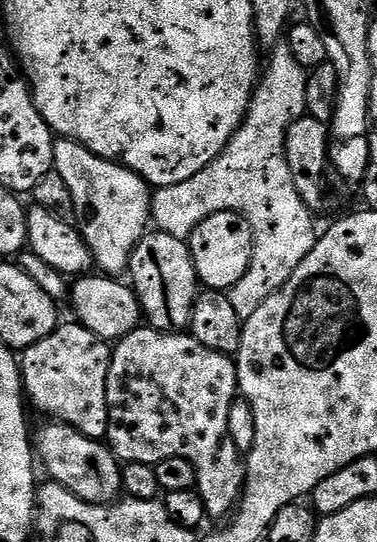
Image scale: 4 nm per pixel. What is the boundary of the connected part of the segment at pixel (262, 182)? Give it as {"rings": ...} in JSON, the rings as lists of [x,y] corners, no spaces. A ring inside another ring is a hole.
{"rings":[[[283,41],[269,52],[270,64],[265,64],[261,72],[258,86],[254,88],[254,96],[250,99],[250,107],[246,110],[246,117],[238,132],[228,141],[228,145],[216,156],[211,163],[196,177],[188,177],[188,181],[180,181],[180,185],[168,185],[159,187],[150,197],[150,217],[153,226],[159,231],[168,233],[177,239],[189,240],[190,235],[208,216],[215,215],[221,211],[231,211],[242,215],[248,221],[252,229],[252,241],[254,252],[252,253],[252,264],[258,267],[258,275],[247,274],[244,280],[246,295],[230,295],[232,309],[244,321],[272,297],[282,286],[296,273],[300,261],[308,257],[316,242],[316,230],[314,231],[314,219],[311,208],[300,197],[296,185],[292,181],[292,169],[288,165],[286,156],[286,134],[288,129],[297,119],[306,115],[306,76],[307,68],[292,57],[292,49],[289,42]]]}

